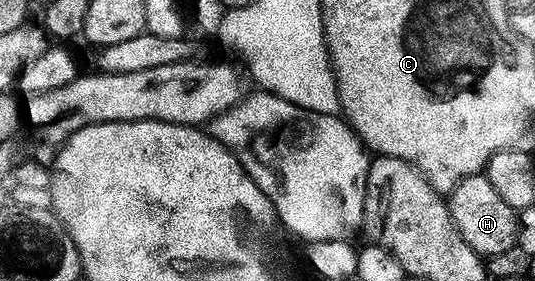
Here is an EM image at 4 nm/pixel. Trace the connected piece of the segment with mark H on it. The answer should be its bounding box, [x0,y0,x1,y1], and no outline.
[447,172,517,258]

